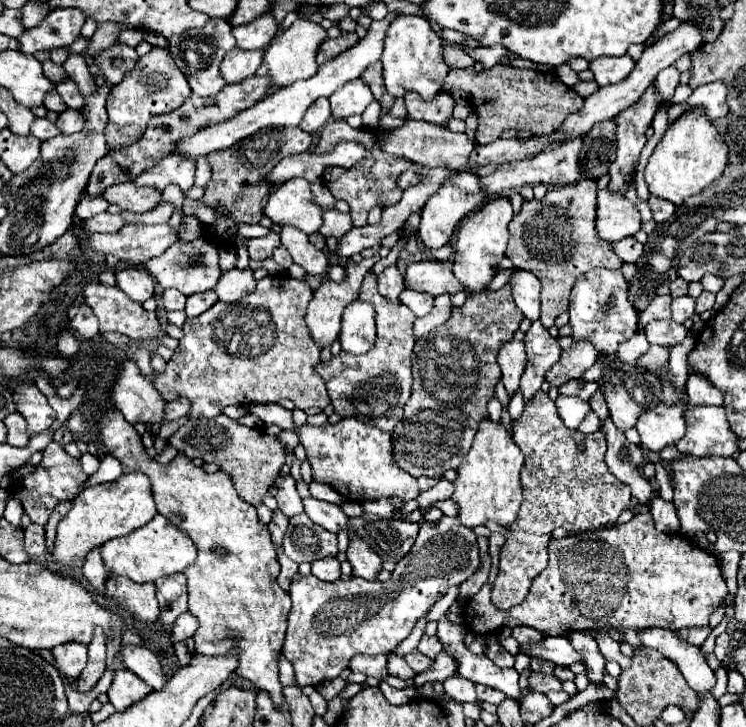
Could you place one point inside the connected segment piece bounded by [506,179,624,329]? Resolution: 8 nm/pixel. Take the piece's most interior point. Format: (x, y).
(554, 238)

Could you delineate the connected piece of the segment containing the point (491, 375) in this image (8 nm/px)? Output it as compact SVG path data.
M506 283L498 291L468 297L462 307L452 311L452 317L444 325L416 341L412 353L412 397L406 403L402 421L394 427L392 433L392 457L400 469L410 473L412 477L426 475L434 479L440 479L448 469L458 469L462 457L472 445L478 423L488 417L486 405L490 397L494 397L494 387L500 381L500 367L496 361L498 349L506 341L514 339L514 331L518 329L522 319L524 315L518 311L514 299L510 297L510 283Z

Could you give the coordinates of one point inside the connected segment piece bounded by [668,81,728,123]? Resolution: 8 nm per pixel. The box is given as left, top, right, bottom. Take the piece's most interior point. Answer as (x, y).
(711, 98)

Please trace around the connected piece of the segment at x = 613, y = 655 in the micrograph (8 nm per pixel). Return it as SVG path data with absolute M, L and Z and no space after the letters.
M598 631L596 641L598 641L598 647L600 647L600 653L602 653L606 659L614 659L622 669L626 669L626 665L630 663L630 659L620 653L620 643L618 643L618 641L614 641L614 639L612 639L610 635L606 635L604 631Z

